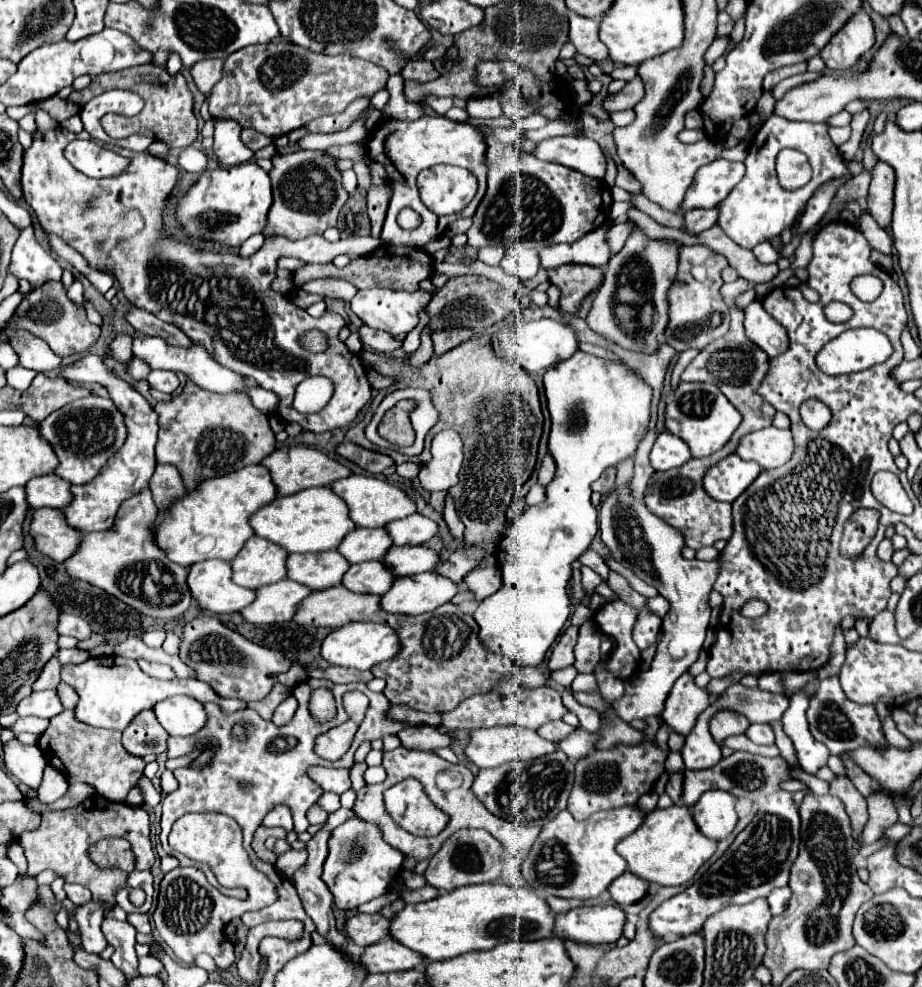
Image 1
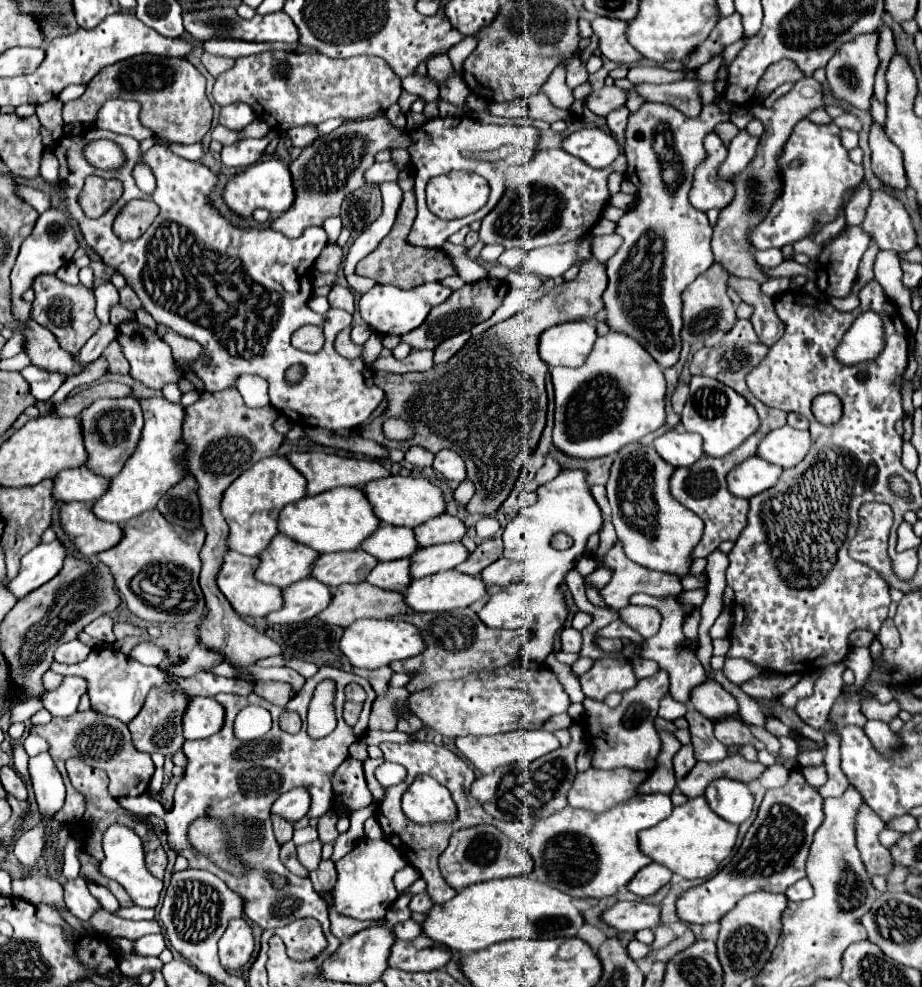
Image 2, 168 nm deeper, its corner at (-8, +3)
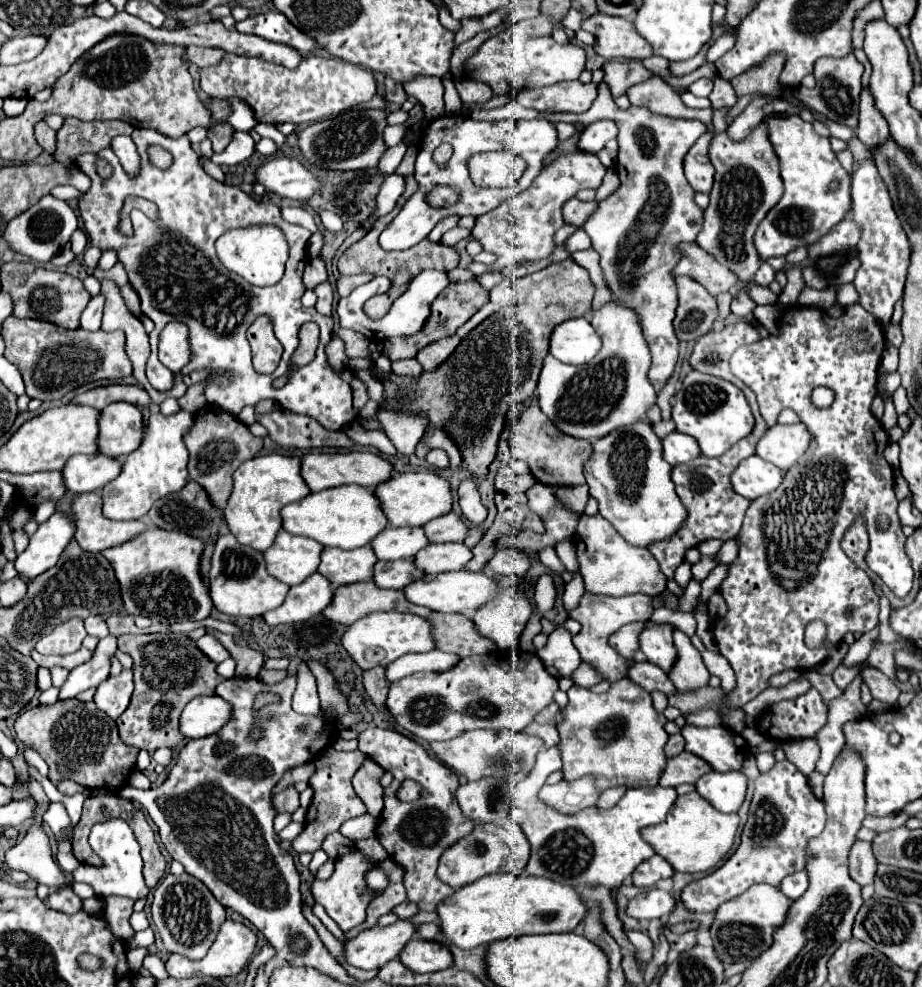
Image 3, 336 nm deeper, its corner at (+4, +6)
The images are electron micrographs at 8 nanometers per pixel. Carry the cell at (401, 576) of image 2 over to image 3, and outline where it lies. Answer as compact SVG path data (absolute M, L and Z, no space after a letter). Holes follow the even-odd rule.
M396 559L396 561L378 561L374 565L374 583L382 589L404 589L408 583L422 577L412 563L412 559Z

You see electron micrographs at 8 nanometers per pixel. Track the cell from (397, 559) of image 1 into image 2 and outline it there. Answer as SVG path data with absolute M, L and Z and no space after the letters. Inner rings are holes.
M440 544L440 546L428 546L428 548L420 548L410 560L410 572L414 578L424 578L428 574L436 574L436 572L446 572L446 570L454 570L458 564L462 564L468 558L468 550L460 544Z

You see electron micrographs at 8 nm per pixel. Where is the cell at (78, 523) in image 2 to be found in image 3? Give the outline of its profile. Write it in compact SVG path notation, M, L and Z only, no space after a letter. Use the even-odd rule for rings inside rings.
M82 493L72 499L76 541L84 551L100 553L116 547L146 529L144 521L112 521L100 515L100 493Z

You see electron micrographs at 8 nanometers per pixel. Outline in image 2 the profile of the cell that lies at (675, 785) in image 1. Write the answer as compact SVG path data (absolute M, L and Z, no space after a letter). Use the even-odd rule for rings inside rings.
M692 744L682 746L682 748L676 752L676 756L674 756L672 762L674 762L676 780L684 778L684 776L690 772L690 768L696 764L696 758L694 758L694 752L692 752Z

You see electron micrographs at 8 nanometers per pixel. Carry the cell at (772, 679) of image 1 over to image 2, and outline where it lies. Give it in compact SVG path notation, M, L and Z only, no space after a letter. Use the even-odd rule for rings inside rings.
M842 662L826 666L822 670L822 676L818 678L818 682L814 686L814 694L796 704L796 714L802 718L802 722L806 722L808 726L812 726L816 730L826 728L828 712L830 712L836 696L840 696L840 688L844 686L842 672L844 672Z

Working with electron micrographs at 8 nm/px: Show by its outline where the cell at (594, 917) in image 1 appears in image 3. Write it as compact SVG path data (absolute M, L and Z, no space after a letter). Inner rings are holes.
M650 889L628 901L626 915L634 917L638 921L642 921L642 919L652 921L652 919L660 919L660 917L668 915L674 909L674 905L676 905L676 899L668 891Z

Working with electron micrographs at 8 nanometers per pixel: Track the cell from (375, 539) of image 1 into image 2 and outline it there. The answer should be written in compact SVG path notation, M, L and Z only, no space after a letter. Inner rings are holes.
M382 524L362 544L362 550L376 556L380 562L410 558L418 548L420 546L416 542L412 528L396 528L396 526L390 526L390 524Z

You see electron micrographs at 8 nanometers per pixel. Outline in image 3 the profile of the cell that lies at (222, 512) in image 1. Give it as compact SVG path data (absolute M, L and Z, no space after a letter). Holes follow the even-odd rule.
M266 453L244 461L234 471L234 485L228 505L224 507L224 519L230 533L240 545L248 545L256 551L264 551L272 545L276 533L280 531L280 509L288 503L300 501L310 493L304 479L300 477L300 457Z

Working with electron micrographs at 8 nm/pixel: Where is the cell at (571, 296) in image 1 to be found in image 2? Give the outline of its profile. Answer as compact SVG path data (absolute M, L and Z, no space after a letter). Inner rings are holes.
M594 258L586 260L574 280L562 282L532 306L470 338L448 362L436 364L426 372L374 372L376 386L386 392L388 408L380 418L364 424L360 434L388 450L408 450L408 446L420 444L430 452L440 452L442 448L458 452L466 462L468 478L476 484L476 496L466 506L468 512L492 516L514 488L546 424L544 378L548 364L538 354L540 334L562 322L594 318L604 308L602 294L606 284L606 266ZM388 418L408 420L414 428L412 438L404 442L386 438L382 424Z

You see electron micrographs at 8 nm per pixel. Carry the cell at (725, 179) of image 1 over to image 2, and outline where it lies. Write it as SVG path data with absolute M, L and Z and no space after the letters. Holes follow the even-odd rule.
M740 130L736 138L728 144L728 158L720 168L720 176L732 182L732 176L742 172L748 166L748 162L754 158L756 146L758 146L758 138L750 136L746 130Z

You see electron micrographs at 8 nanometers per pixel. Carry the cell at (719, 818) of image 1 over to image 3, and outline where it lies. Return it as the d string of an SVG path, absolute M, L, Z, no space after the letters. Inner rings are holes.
M710 771L696 781L696 791L720 813L736 813L746 797L746 777L740 771Z

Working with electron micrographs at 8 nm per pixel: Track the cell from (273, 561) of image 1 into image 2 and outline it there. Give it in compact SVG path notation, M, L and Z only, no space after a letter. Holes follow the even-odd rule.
M278 534L270 546L260 554L260 568L256 578L266 584L286 588L310 576L314 562L320 554L284 534Z

